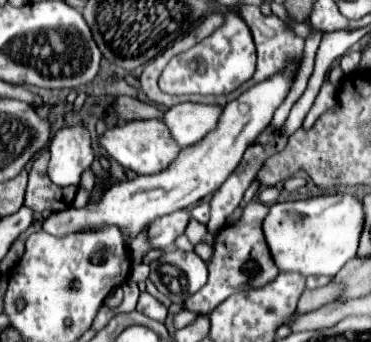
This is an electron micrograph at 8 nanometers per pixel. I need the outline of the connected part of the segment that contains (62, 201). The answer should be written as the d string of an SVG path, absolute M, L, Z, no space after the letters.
M43 150L39 154L39 158L33 162L31 172L29 172L25 206L35 212L43 212L43 210L61 212L63 208L69 208L73 204L77 186L59 188L59 186L51 184L49 176L47 176L47 164L49 164L49 150Z

